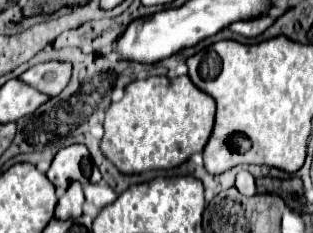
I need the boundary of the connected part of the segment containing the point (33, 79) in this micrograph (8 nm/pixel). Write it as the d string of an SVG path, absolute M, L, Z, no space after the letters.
M67 61L37 63L31 69L27 69L19 79L25 81L27 85L39 89L41 93L59 95L71 79L71 63L67 63Z

